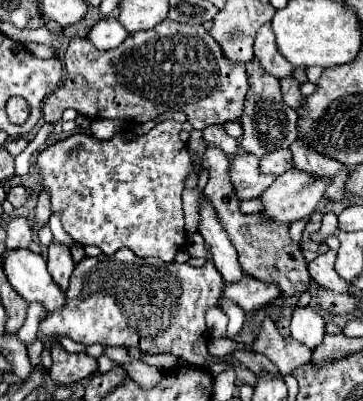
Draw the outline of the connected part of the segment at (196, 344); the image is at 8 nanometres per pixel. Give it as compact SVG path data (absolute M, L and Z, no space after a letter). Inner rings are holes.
M119 249L113 255L97 255L87 257L77 263L71 283L67 289L69 303L75 305L75 313L55 313L55 317L47 317L39 325L39 333L43 335L65 335L71 337L77 343L93 345L99 343L103 347L139 347L143 353L155 355L155 353L173 353L177 359L185 359L191 365L209 367L211 363L219 363L221 359L215 359L207 351L207 325L205 325L205 313L207 309L217 305L217 299L223 291L225 283L221 273L215 269L211 261L207 261L203 267L191 267L189 263L165 263L159 259L143 259L137 257L131 249Z

